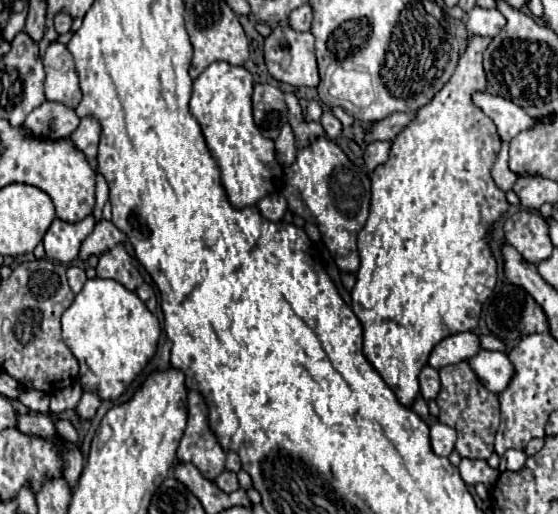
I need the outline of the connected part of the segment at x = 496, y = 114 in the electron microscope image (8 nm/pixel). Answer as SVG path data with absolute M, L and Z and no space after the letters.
M475 93L473 101L475 101L475 105L479 105L483 109L483 113L487 117L491 117L495 121L499 135L505 143L509 143L521 131L529 131L539 123L539 119L527 115L525 109L521 109L519 105L515 105L503 97L495 97L489 93Z

